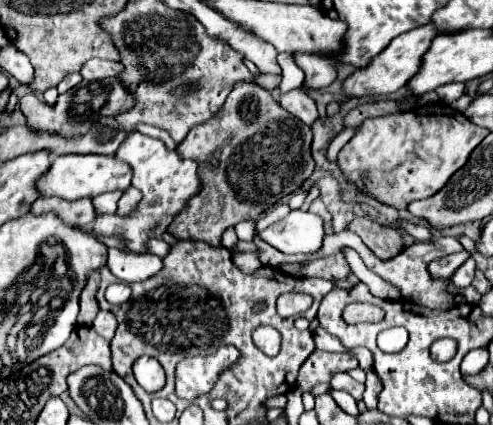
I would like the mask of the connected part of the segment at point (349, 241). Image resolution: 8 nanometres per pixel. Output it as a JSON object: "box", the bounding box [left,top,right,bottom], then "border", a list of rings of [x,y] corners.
{"box":[314,230,464,310],"border":[[[344,230],[340,234],[330,234],[326,236],[326,242],[322,244],[320,252],[316,252],[314,256],[316,258],[322,258],[322,256],[330,256],[330,254],[336,254],[336,246],[350,246],[354,248],[360,258],[364,260],[366,268],[372,270],[374,274],[378,274],[382,280],[394,284],[400,292],[402,292],[402,298],[406,300],[412,300],[420,306],[426,306],[426,308],[440,308],[440,310],[448,310],[450,306],[454,306],[454,296],[448,294],[447,283],[448,279],[436,280],[432,276],[428,276],[428,270],[426,266],[436,260],[436,258],[442,258],[442,256],[448,256],[448,254],[454,254],[454,252],[460,252],[464,250],[464,246],[456,240],[456,238],[438,238],[438,240],[430,240],[430,242],[414,242],[412,246],[406,246],[402,252],[398,252],[396,256],[388,258],[388,260],[380,260],[376,254],[372,254],[372,250],[350,230]]]}

